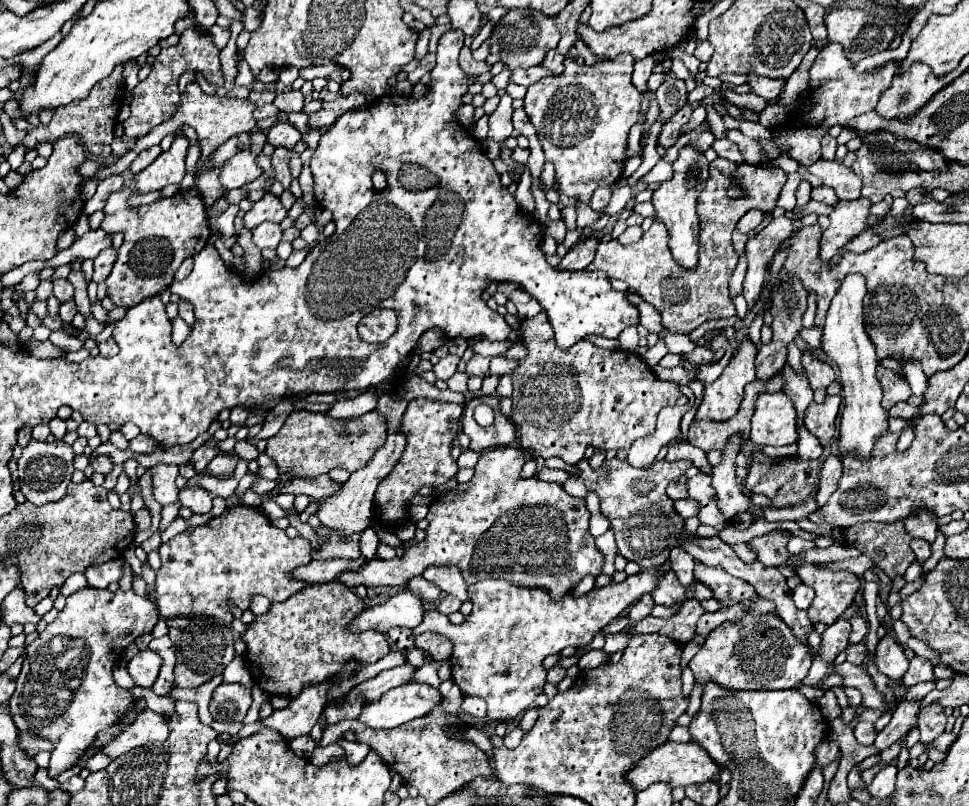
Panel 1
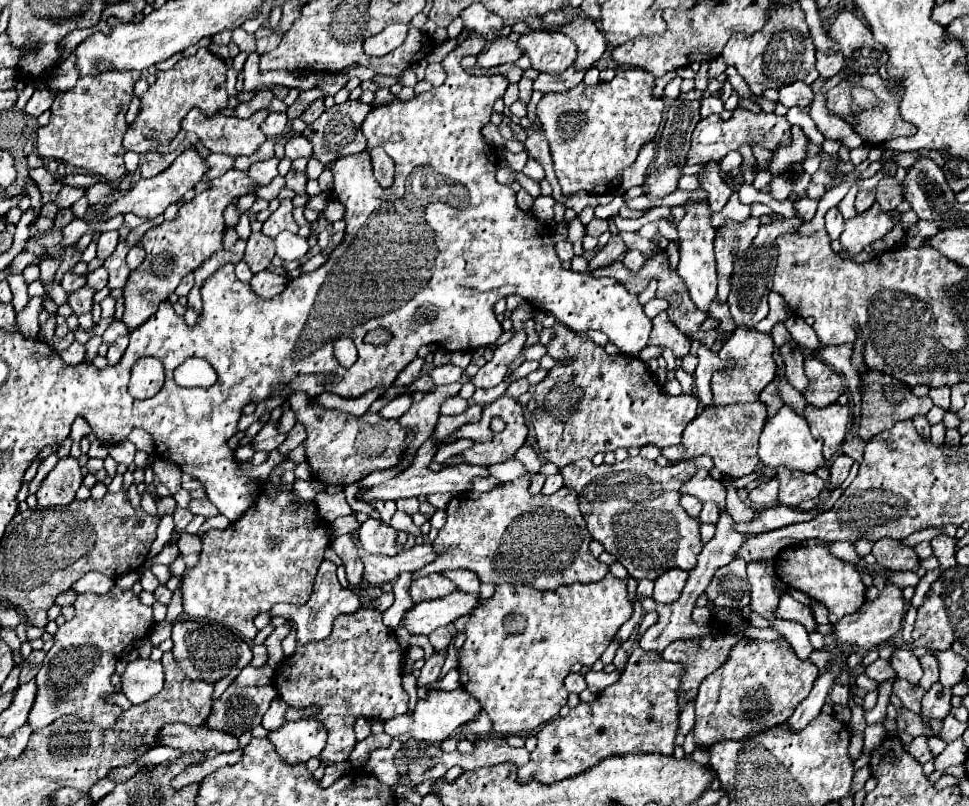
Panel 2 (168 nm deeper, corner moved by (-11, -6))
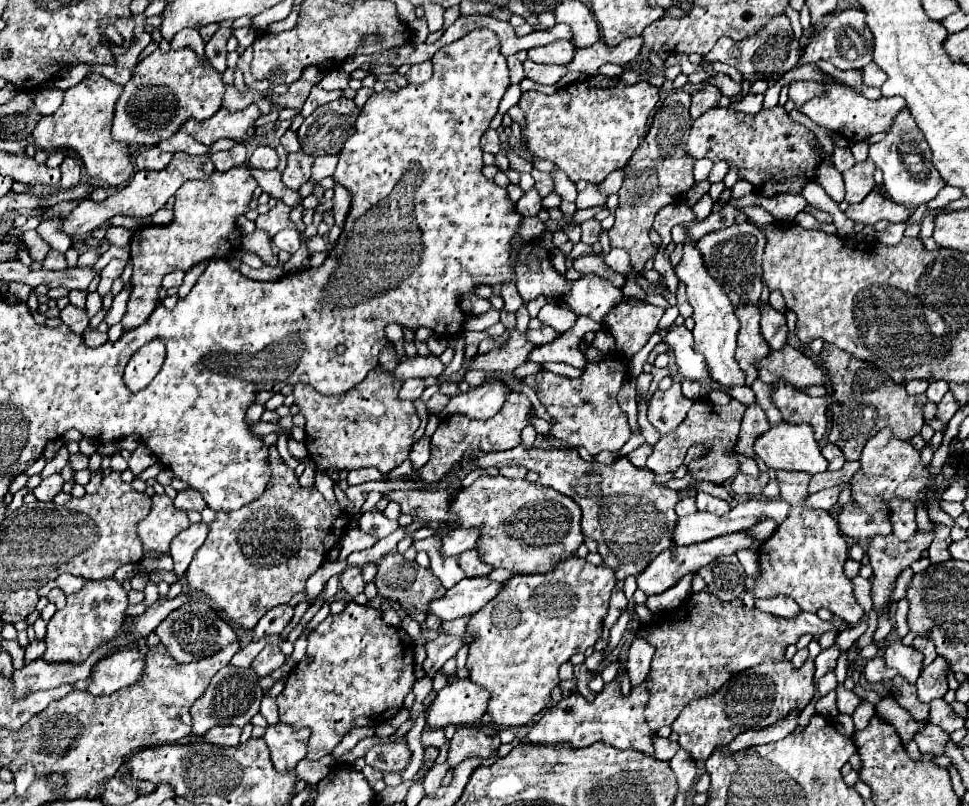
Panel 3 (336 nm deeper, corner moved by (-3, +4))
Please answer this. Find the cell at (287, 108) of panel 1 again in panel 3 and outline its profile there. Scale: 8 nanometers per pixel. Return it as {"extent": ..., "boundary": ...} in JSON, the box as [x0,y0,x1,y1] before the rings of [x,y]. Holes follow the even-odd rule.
{"extent":[301,85,343,117],"boundary":[[[313,85],[311,95],[307,97],[307,101],[305,101],[303,109],[301,109],[301,115],[303,115],[303,117],[307,117],[307,115],[309,115],[311,111],[315,111],[317,107],[327,105],[327,103],[331,103],[331,101],[339,99],[341,95],[343,95],[343,91],[325,91],[325,89],[321,89],[319,85]]]}

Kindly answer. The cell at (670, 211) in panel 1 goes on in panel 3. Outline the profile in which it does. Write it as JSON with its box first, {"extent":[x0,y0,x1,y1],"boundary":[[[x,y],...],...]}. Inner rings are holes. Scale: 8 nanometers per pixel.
{"extent":[675,241,745,389],"boundary":[[[685,241],[683,259],[675,267],[675,275],[679,277],[679,281],[687,285],[687,297],[695,309],[693,313],[693,319],[695,319],[693,351],[705,357],[709,377],[715,383],[719,383],[723,389],[745,385],[745,373],[741,371],[739,363],[735,361],[735,343],[737,343],[737,331],[739,331],[739,319],[735,315],[735,307],[731,305],[723,287],[709,275],[709,271],[705,271],[701,253],[697,251],[693,241]]]}

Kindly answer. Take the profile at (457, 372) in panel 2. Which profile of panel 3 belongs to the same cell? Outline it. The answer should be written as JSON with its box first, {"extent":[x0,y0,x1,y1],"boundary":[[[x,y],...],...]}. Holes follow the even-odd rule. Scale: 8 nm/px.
{"extent":[393,357,445,381],"boundary":[[[413,357],[413,359],[405,359],[395,371],[393,371],[393,377],[401,379],[401,381],[407,381],[407,379],[413,379],[413,377],[439,377],[443,373],[445,365],[441,363],[439,357]]]}

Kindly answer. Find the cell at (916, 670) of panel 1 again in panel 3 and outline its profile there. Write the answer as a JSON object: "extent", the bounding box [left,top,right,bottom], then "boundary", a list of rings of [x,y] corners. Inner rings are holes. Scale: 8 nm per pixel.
{"extent":[913,637,937,667],"boundary":[[[915,637],[913,647],[925,655],[925,659],[923,659],[923,667],[927,667],[927,665],[937,657],[937,651],[935,651],[933,641],[927,639],[927,637]]]}

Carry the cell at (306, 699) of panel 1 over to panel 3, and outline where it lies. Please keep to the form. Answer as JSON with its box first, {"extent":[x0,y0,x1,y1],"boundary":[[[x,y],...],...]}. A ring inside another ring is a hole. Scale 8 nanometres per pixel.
{"extent":[265,723,309,771],"boundary":[[[283,723],[269,725],[265,731],[267,747],[271,751],[271,761],[277,771],[293,771],[301,759],[305,759],[305,743],[309,731],[295,727],[285,727]]]}

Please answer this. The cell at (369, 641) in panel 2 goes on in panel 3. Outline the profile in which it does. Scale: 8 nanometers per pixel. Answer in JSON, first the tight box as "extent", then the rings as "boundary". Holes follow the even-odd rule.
{"extent":[277,601,415,761],"boundary":[[[349,601],[339,615],[329,615],[317,625],[317,629],[309,635],[305,657],[291,671],[283,693],[277,697],[279,721],[311,731],[307,743],[307,757],[311,761],[329,755],[353,727],[377,727],[395,717],[387,715],[387,711],[399,711],[405,695],[415,683],[413,645],[413,639],[409,639],[401,627],[385,625],[381,611],[361,607],[355,601]]]}

